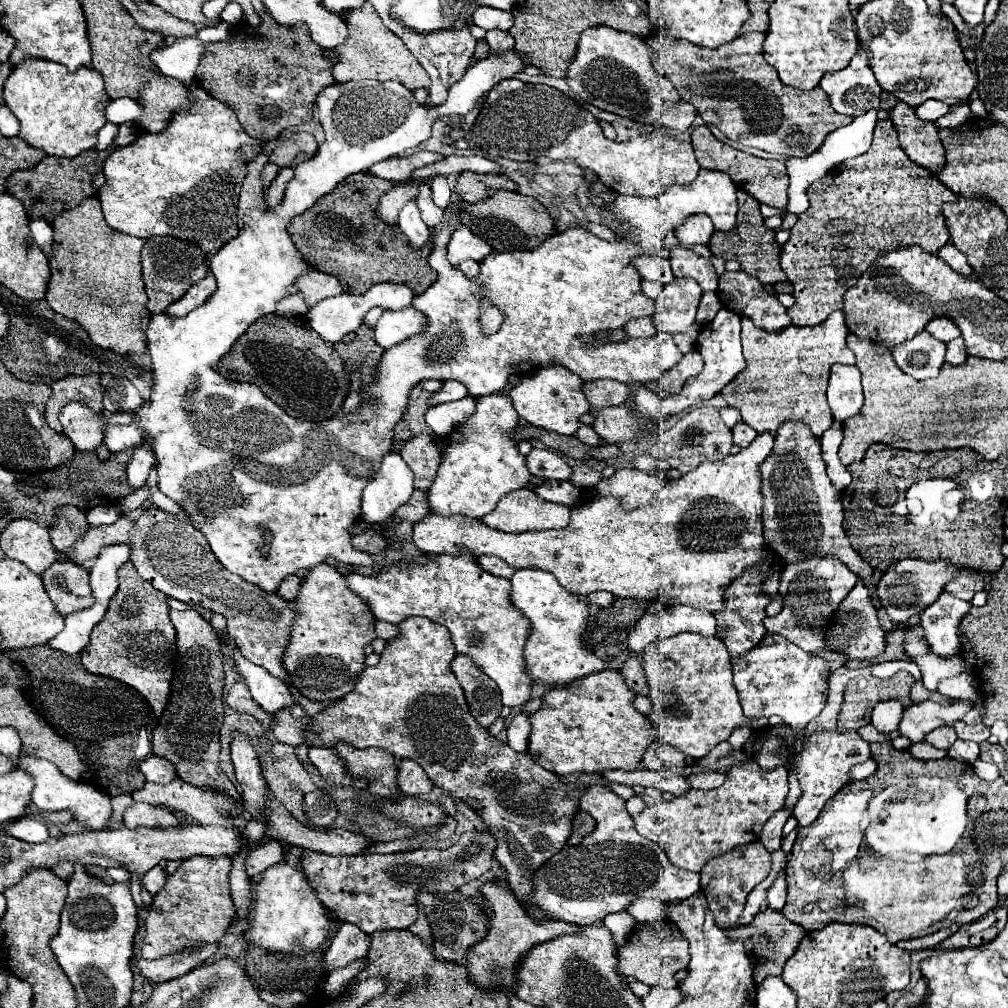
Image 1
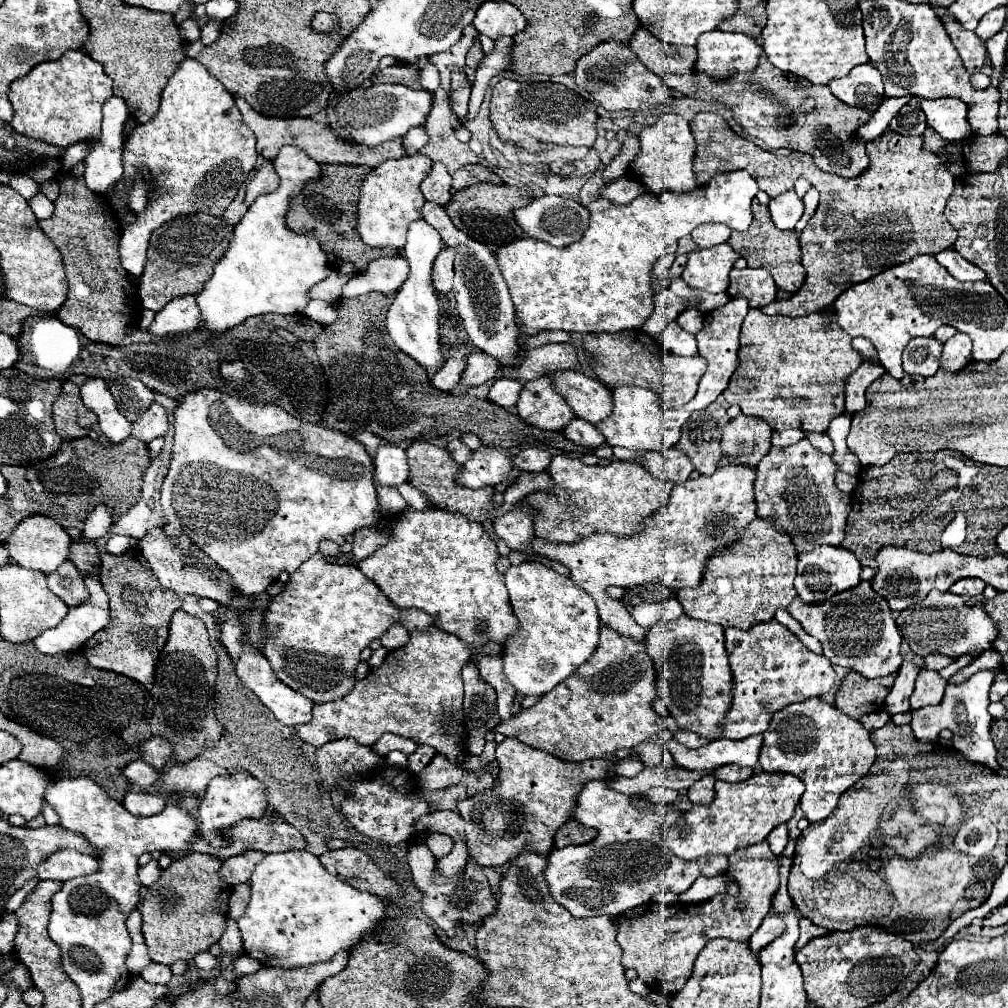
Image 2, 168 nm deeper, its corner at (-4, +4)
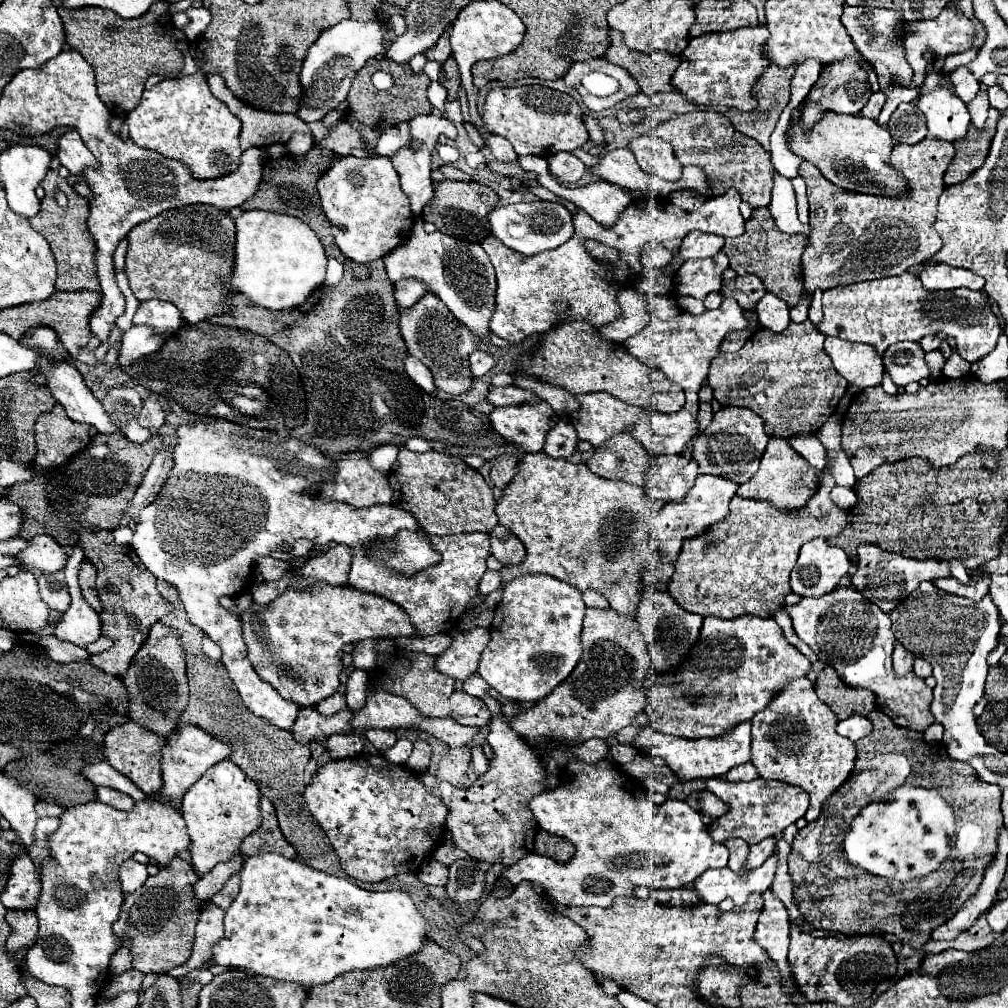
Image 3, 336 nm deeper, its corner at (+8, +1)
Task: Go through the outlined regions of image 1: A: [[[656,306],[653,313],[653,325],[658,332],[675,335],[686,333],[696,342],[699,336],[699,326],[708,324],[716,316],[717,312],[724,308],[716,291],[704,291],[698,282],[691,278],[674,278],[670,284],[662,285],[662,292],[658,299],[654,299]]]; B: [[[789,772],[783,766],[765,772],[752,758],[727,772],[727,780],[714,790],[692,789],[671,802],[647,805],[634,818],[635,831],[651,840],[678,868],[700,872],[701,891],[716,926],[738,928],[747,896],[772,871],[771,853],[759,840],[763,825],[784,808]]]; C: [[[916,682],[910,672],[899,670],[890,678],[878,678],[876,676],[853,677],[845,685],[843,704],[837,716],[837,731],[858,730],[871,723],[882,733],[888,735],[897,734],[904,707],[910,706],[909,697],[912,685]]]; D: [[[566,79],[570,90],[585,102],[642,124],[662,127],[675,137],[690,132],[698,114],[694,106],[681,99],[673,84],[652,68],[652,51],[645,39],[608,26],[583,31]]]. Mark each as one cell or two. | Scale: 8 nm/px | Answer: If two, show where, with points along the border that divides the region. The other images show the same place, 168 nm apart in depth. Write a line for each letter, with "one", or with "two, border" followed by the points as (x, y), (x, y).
A: two, border (704, 291), (701, 294), (695, 315), (695, 322), (698, 326)
B: two, border (758, 840), (730, 849), (724, 854), (716, 855), (700, 871)
C: two, border (904, 706), (896, 698), (879, 701), (871, 710), (870, 722)
D: one

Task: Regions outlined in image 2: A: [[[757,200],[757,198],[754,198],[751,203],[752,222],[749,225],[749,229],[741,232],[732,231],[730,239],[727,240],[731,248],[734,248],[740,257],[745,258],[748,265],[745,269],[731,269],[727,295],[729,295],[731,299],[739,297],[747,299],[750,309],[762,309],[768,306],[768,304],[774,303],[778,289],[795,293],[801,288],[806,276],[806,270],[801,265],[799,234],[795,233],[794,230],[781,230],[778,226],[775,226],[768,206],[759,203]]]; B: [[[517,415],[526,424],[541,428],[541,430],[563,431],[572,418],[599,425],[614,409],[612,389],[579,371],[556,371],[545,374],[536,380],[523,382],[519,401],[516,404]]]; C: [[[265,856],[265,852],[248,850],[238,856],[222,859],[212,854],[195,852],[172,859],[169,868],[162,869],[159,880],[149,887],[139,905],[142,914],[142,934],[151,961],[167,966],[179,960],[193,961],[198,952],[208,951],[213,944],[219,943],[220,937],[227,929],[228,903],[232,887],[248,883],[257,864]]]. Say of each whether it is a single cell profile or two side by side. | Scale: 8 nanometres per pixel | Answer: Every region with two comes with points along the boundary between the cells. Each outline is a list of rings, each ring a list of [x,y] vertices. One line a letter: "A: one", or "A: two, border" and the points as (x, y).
A: two, border (748, 267), (763, 266), (778, 288)
B: two, border (550, 375), (555, 387), (568, 403), (574, 416)
C: two, border (222, 859), (218, 873), (231, 887)

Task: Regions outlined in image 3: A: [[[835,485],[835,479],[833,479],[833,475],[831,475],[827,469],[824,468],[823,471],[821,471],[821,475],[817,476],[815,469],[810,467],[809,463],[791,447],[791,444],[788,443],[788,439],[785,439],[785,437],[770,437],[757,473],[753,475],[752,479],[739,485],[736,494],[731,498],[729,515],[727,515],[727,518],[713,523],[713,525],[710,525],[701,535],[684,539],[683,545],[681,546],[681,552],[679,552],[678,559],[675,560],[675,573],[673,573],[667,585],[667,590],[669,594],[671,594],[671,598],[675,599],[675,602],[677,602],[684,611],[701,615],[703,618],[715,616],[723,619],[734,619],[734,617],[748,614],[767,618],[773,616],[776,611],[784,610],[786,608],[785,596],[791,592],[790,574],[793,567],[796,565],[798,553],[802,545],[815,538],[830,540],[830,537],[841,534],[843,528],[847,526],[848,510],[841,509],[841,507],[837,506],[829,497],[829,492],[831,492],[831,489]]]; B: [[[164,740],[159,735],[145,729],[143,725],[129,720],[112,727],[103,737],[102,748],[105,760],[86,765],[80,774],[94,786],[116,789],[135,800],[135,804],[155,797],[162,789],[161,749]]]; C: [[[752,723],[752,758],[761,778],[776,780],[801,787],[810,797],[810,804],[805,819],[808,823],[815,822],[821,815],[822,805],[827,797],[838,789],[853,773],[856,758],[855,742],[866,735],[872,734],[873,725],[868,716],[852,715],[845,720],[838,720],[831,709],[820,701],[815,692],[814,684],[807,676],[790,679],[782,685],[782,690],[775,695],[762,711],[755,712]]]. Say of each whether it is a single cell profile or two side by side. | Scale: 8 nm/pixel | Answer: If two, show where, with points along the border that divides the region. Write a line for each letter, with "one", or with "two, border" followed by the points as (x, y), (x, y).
A: two, border (819, 476), (816, 480), (817, 490), (803, 504), (793, 509), (735, 494)
B: two, border (105, 760), (130, 778), (148, 797)
C: two, border (838, 720), (835, 730), (854, 742)

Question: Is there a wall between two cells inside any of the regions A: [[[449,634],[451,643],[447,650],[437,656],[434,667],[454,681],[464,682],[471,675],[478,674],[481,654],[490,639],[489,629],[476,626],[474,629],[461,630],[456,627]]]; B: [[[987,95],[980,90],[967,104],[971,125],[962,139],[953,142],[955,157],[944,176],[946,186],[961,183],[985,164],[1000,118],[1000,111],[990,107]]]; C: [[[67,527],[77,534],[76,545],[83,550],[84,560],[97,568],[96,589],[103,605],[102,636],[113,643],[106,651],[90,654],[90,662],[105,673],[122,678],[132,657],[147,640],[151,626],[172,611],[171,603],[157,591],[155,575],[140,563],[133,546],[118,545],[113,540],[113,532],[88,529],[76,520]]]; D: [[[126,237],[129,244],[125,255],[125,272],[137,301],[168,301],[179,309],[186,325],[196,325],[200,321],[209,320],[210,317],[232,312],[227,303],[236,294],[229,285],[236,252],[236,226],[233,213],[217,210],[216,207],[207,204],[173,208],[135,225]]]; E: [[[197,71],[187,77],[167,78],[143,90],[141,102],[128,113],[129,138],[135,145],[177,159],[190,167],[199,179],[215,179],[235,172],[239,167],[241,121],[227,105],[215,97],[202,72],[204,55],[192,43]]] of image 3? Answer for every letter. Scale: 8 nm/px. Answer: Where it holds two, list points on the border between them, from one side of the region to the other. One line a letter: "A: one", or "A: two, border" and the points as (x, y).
A: one
B: two, border (990, 107), (982, 126), (971, 125)
C: one
D: one
E: one

